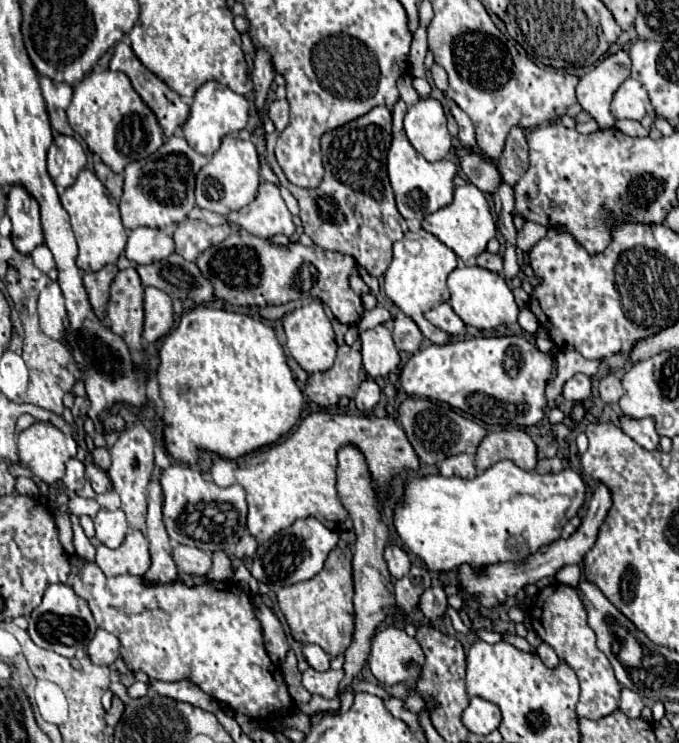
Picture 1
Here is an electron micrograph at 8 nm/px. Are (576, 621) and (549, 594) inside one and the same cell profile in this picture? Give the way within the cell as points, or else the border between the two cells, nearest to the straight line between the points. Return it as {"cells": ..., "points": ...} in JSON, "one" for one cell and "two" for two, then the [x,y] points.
{"cells":"one","points":[[558,609]]}

